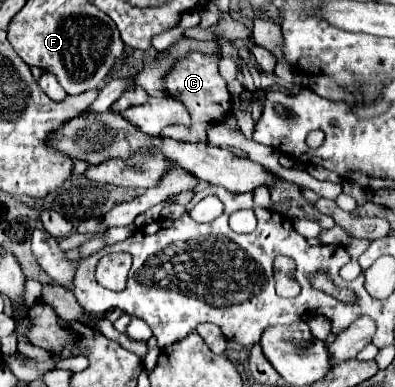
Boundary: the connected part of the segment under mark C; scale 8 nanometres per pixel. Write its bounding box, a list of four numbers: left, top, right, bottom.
[159,46,233,142]

